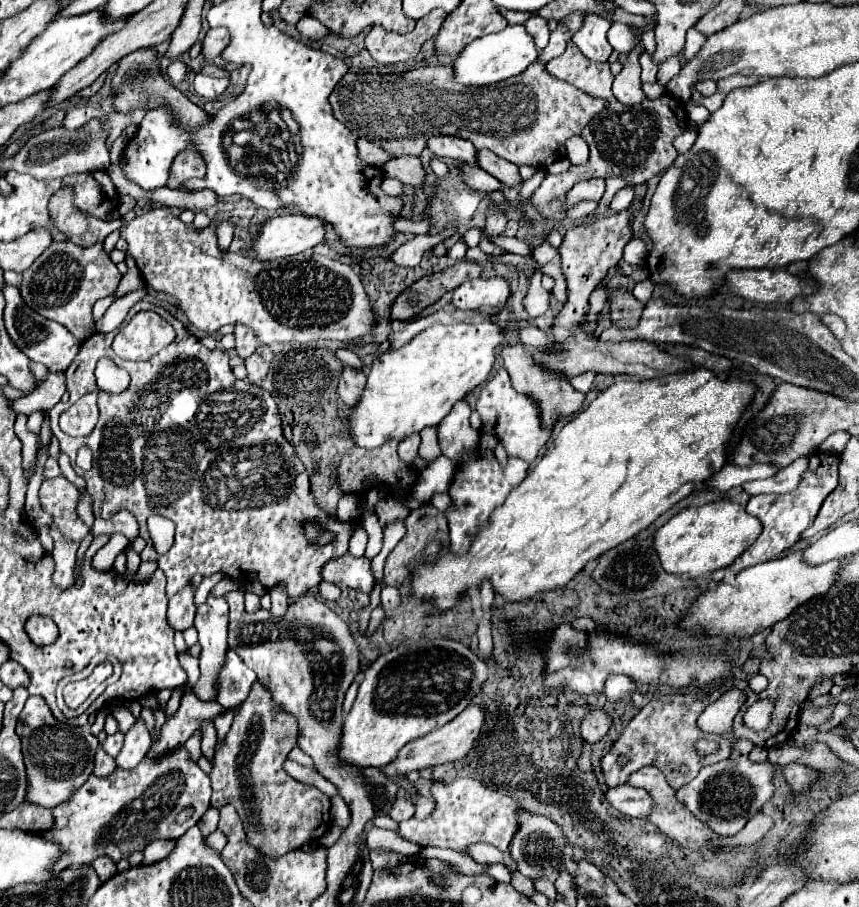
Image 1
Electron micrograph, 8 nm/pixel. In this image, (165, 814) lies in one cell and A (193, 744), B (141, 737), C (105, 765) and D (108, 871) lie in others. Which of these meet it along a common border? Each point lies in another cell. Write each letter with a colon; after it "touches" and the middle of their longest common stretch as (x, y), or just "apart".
A: touches (188, 755)
B: touches (131, 768)
C: touches (105, 776)
D: touches (103, 856)

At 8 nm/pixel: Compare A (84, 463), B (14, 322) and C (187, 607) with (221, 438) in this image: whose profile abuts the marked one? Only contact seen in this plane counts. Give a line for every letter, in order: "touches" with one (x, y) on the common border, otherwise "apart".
A: touches (92, 458)
B: touches (74, 357)
C: touches (178, 591)

